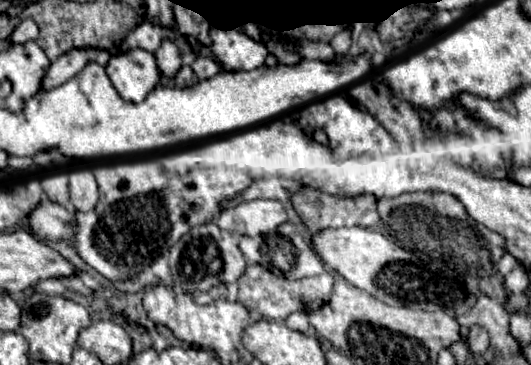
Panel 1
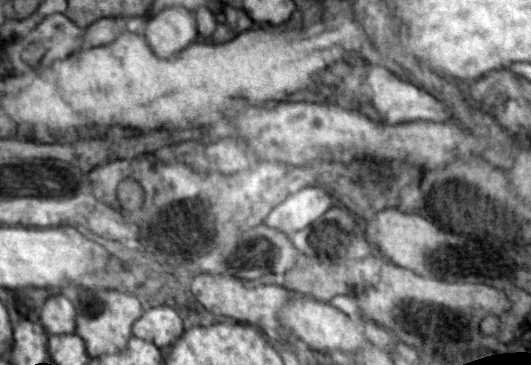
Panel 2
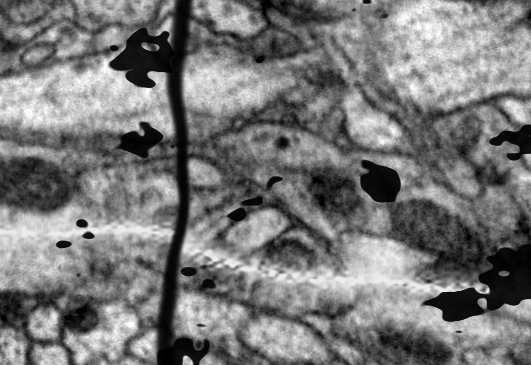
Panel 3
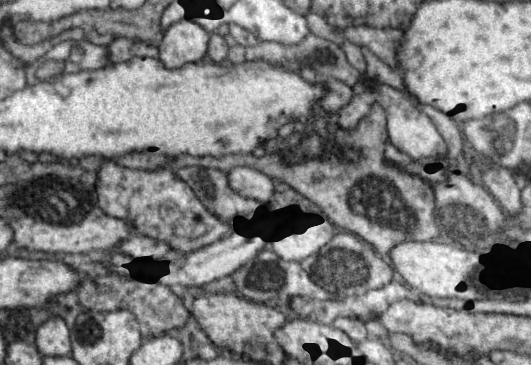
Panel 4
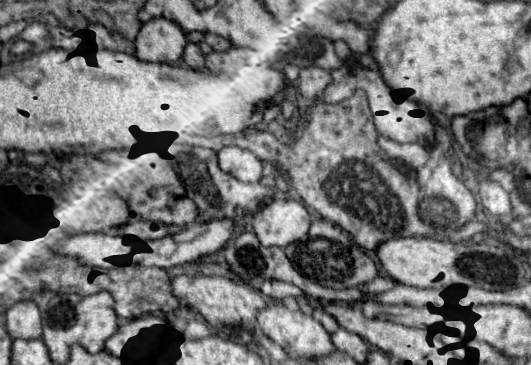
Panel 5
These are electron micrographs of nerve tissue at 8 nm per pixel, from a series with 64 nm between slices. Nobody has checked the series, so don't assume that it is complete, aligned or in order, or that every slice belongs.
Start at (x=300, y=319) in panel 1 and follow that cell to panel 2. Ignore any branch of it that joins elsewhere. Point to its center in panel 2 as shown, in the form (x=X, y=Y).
(x=349, y=305)

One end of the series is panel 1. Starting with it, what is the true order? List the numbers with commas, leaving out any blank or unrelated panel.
1, 2, 3, 4, 5

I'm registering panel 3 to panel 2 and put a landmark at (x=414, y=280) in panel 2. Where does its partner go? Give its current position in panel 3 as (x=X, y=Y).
(x=396, y=298)

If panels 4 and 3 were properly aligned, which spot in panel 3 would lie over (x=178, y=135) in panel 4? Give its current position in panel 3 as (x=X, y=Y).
(x=166, y=123)

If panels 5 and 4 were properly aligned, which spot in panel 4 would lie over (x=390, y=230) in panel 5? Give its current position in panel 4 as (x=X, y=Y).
(x=412, y=237)

